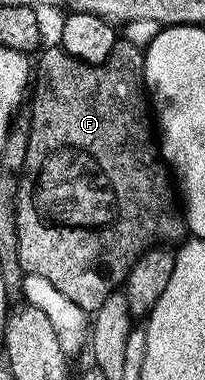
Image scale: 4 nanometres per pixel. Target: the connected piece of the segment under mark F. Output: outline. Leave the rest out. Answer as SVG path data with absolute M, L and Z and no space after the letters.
M119 40L113 51L107 56L107 60L103 60L99 64L91 64L71 56L66 50L61 49L60 45L47 46L35 58L35 81L31 86L33 114L28 115L29 143L27 144L25 164L21 171L21 179L17 185L19 260L25 274L43 276L43 280L55 284L55 288L59 288L59 292L63 292L63 296L67 296L67 300L71 300L71 304L75 304L87 312L96 312L103 304L103 300L107 300L107 296L118 293L119 287L131 272L135 260L139 260L139 256L143 256L143 252L148 250L150 246L180 244L186 241L185 216L179 205L174 183L173 186L169 183L171 174L162 159L159 142L155 137L155 122L151 117L151 102L147 97L145 84L145 56L142 47Z

